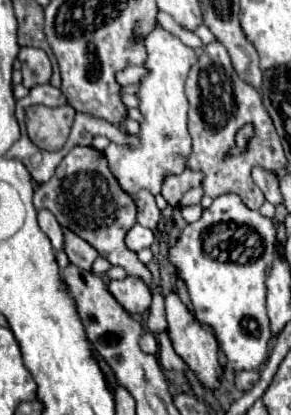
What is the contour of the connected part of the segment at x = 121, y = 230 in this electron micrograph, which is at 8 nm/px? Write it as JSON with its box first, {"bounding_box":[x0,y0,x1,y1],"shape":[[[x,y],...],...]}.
{"bounding_box":[35,147,151,285],"shape":[[[73,147],[55,169],[55,175],[47,183],[39,185],[35,193],[35,209],[39,211],[43,207],[49,209],[65,229],[93,245],[101,257],[109,259],[111,265],[123,267],[127,275],[137,275],[149,285],[151,273],[139,261],[137,253],[127,249],[123,243],[127,229],[131,229],[137,219],[135,199],[121,189],[107,165],[107,157],[101,151],[95,147]]]}

